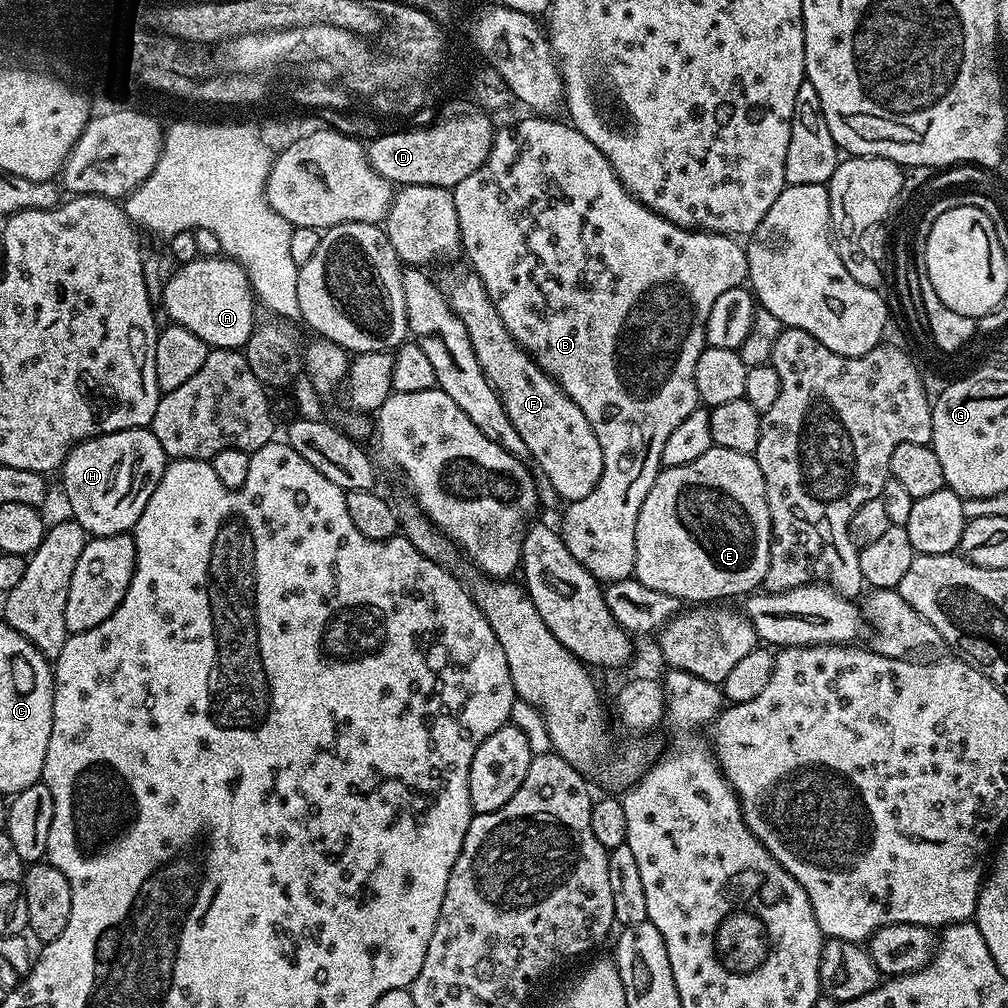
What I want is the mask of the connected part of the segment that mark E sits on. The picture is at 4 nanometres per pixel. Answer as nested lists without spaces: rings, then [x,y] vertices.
[[[712,447],[686,466],[665,468],[656,475],[636,527],[635,579],[650,590],[662,590],[692,606],[728,602],[731,596],[747,597],[761,587],[770,566],[772,519],[766,498],[766,482],[755,455]]]

